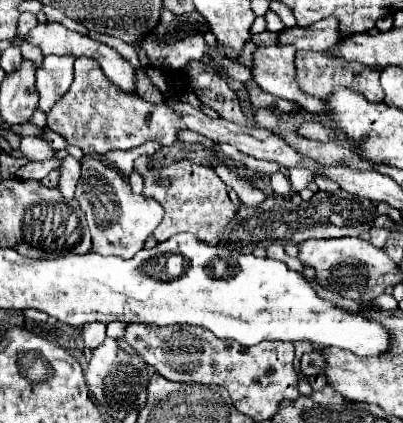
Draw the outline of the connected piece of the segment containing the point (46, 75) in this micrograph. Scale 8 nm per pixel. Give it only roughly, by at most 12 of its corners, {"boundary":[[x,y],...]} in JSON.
{"boundary":[[45,56],[37,108],[49,112],[69,90],[73,56]]}

